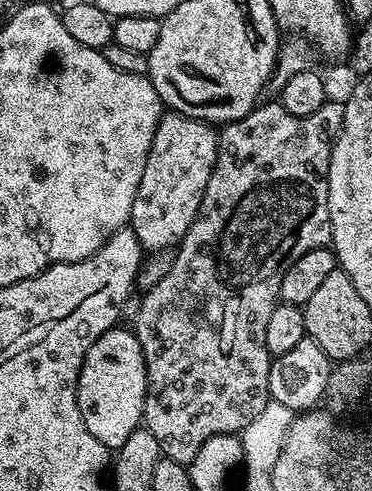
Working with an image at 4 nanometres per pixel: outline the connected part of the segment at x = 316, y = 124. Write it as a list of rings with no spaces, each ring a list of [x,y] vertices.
[[[327,99],[316,114],[307,116],[293,116],[284,110],[280,102],[274,104],[259,103],[244,118],[234,120],[231,124],[221,125],[218,132],[218,153],[215,168],[208,178],[207,188],[204,190],[203,200],[200,202],[198,216],[192,222],[187,234],[178,244],[174,252],[172,270],[157,286],[152,286],[141,297],[142,305],[138,308],[138,317],[134,320],[132,331],[138,337],[140,350],[144,354],[146,363],[146,410],[144,413],[144,427],[160,442],[160,450],[164,456],[172,457],[176,462],[189,466],[192,458],[200,452],[200,446],[208,442],[208,438],[216,438],[216,434],[233,436],[241,433],[243,428],[264,410],[270,400],[268,374],[270,373],[271,354],[266,341],[266,327],[268,318],[272,318],[272,310],[280,303],[284,274],[292,267],[292,262],[300,258],[307,250],[327,247],[332,240],[332,226],[330,225],[330,207],[328,206],[328,182],[326,175],[330,172],[330,159],[334,149],[334,137],[342,128],[344,122],[345,103]]]

